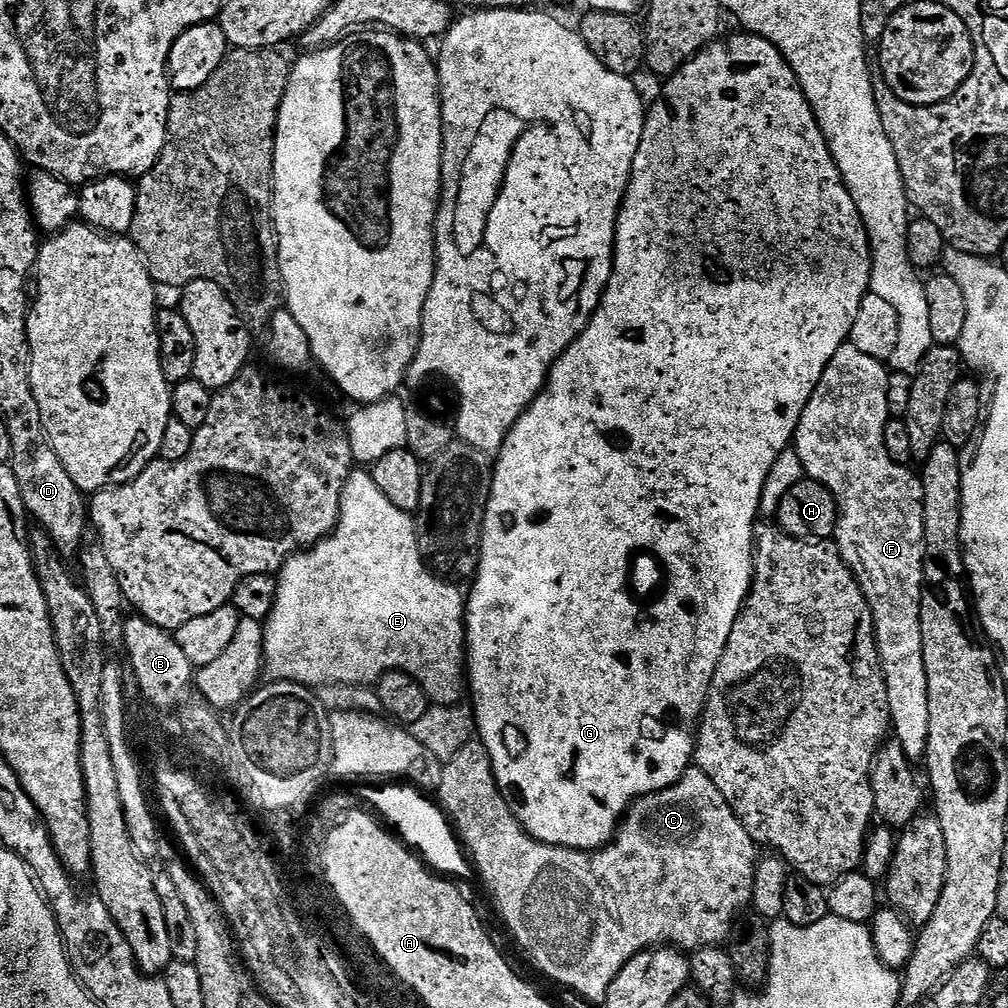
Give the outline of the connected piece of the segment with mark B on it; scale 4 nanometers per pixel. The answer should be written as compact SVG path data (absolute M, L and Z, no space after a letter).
M132 614L125 619L126 657L132 662L132 670L136 674L135 683L139 695L144 700L161 710L179 709L188 700L190 689L194 684L194 669L190 658L182 651L182 646L174 639L167 628L154 626L145 616Z

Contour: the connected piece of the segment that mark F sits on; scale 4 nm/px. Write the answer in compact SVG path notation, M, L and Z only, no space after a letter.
M851 342L843 344L830 358L830 366L822 374L810 402L806 402L806 410L802 410L802 418L796 427L794 437L794 451L804 464L804 474L809 480L817 480L822 486L826 486L834 494L836 505L840 511L840 517L836 523L836 535L834 543L840 549L840 556L846 562L846 566L856 575L856 581L860 583L862 594L872 611L874 618L874 630L876 631L876 641L878 642L878 654L882 662L882 670L886 678L886 694L890 694L890 718L892 719L892 732L894 739L906 750L906 758L913 762L920 762L927 757L928 739L930 738L930 698L928 697L928 687L926 686L926 658L922 658L922 594L924 593L924 487L919 475L911 467L895 464L886 454L886 442L882 442L882 434L886 430L890 419L887 408L887 384L890 375L885 361L870 358L870 354L862 354L858 346Z

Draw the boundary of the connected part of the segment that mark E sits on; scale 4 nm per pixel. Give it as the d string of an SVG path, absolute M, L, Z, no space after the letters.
M354 470L348 476L348 481L342 494L340 520L336 523L329 536L310 548L297 552L289 558L278 573L276 582L276 605L264 624L264 666L267 679L272 682L287 682L303 684L306 688L323 690L333 684L355 684L357 686L372 686L381 680L388 672L405 672L410 674L426 690L429 701L436 706L456 706L461 703L460 695L466 692L466 596L459 592L457 585L445 582L424 565L420 553L420 538L416 530L416 521L409 513L398 510L378 485L374 483L371 471Z

